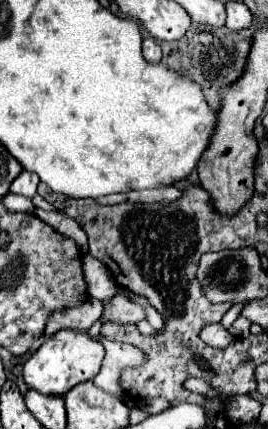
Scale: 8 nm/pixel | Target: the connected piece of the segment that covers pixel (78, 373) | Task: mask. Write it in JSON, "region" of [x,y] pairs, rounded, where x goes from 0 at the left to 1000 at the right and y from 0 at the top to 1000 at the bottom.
{"region":[[[228,769],[93,844],[86,881],[108,909],[138,909],[168,923],[243,923],[272,900],[347,886],[369,872],[377,839],[392,830],[384,802],[332,788],[332,779],[295,779],[272,769]]]}

